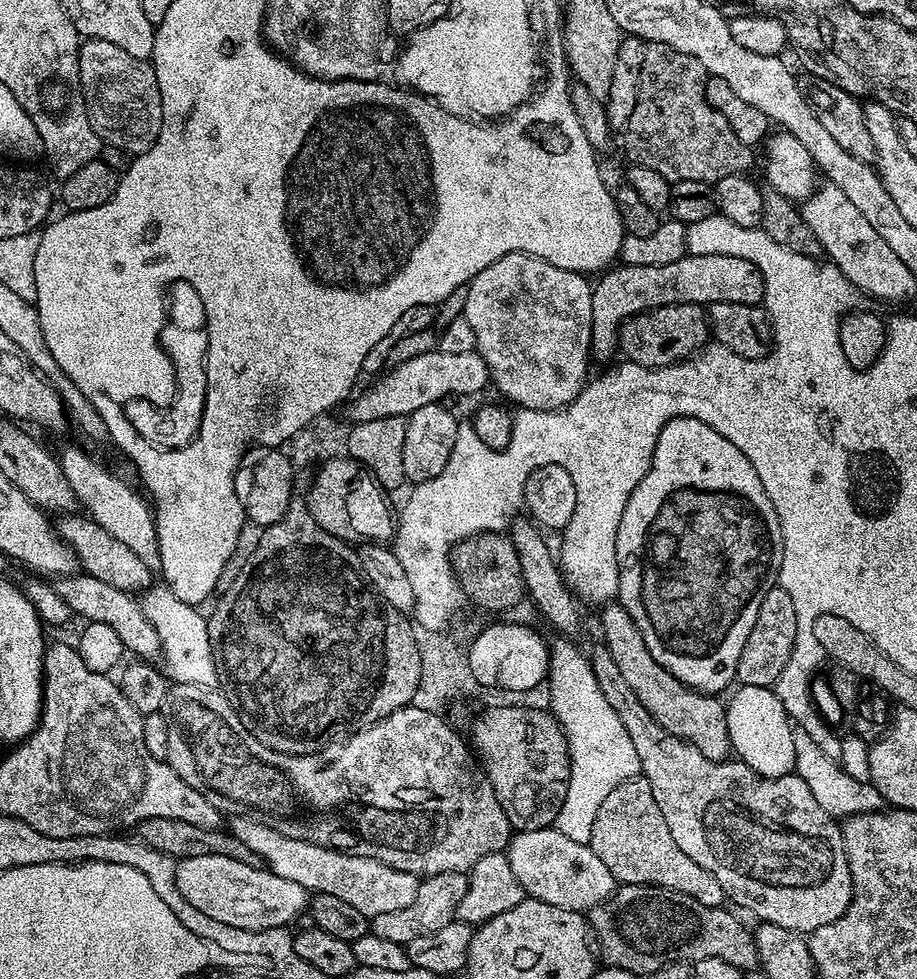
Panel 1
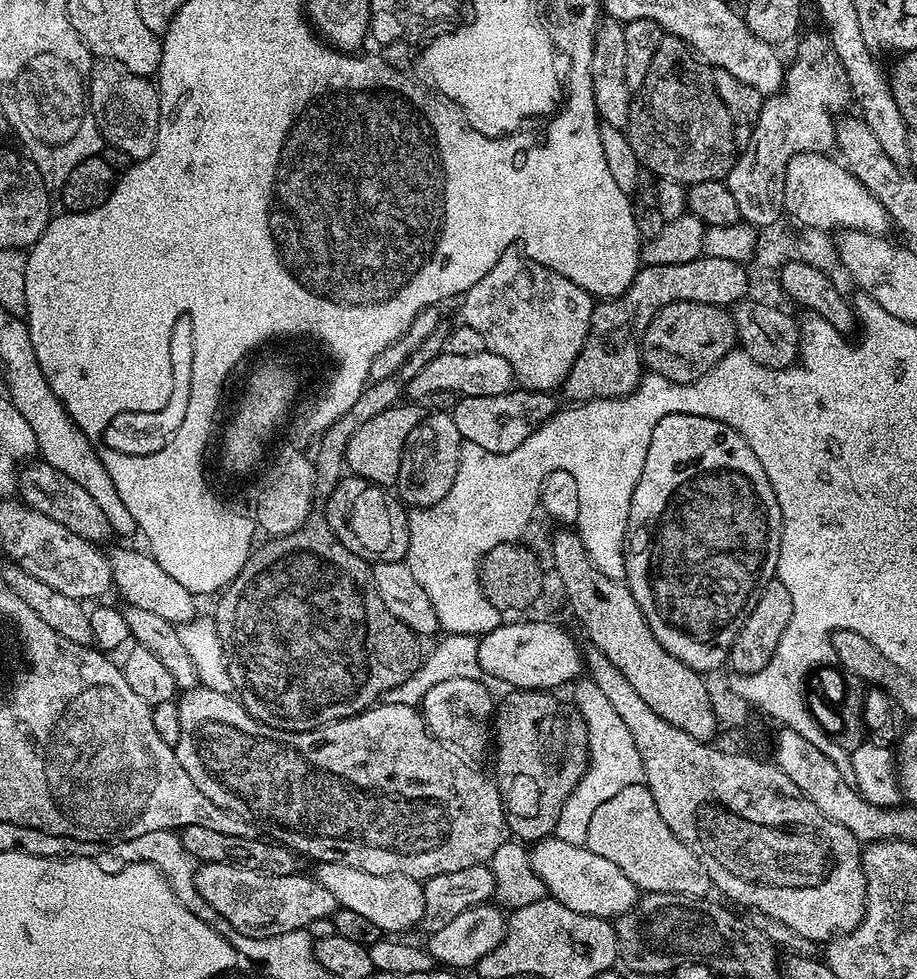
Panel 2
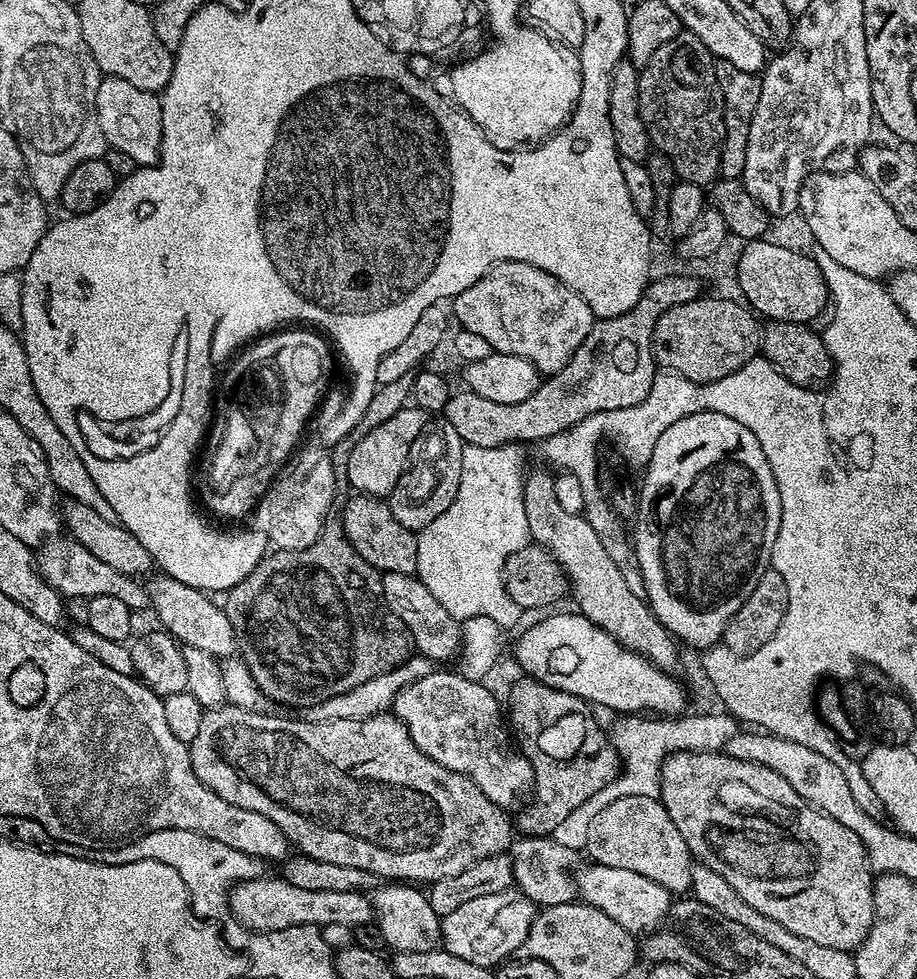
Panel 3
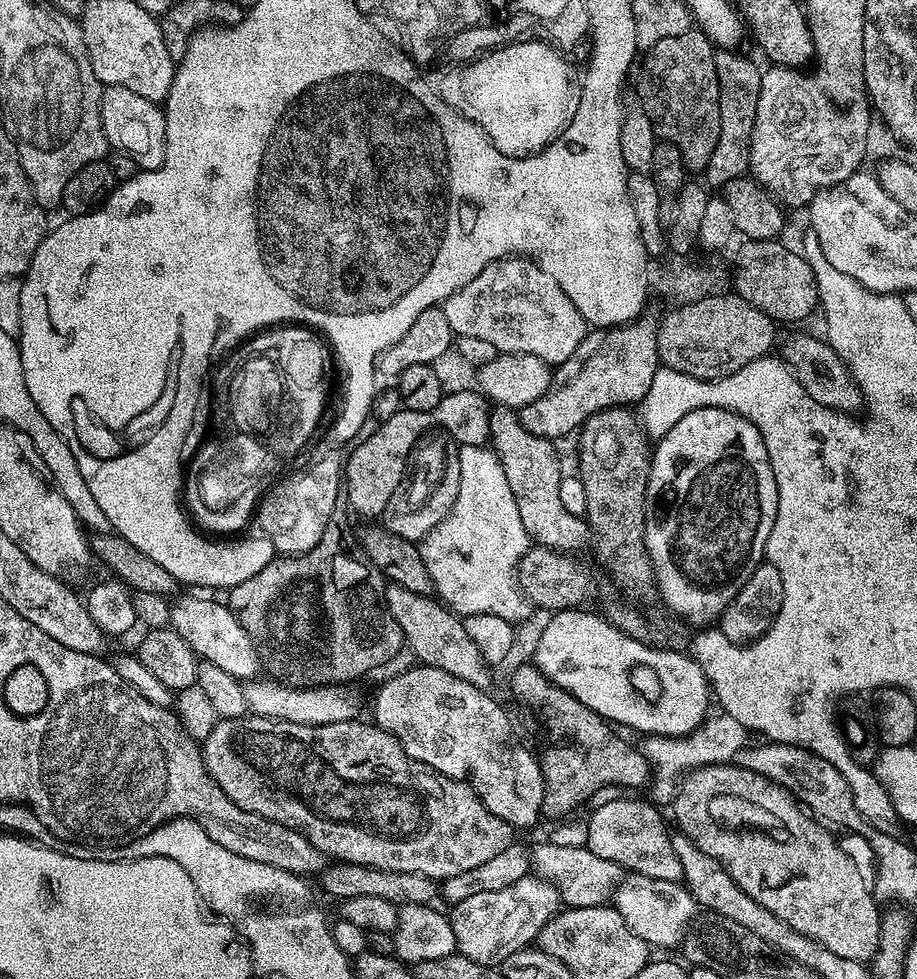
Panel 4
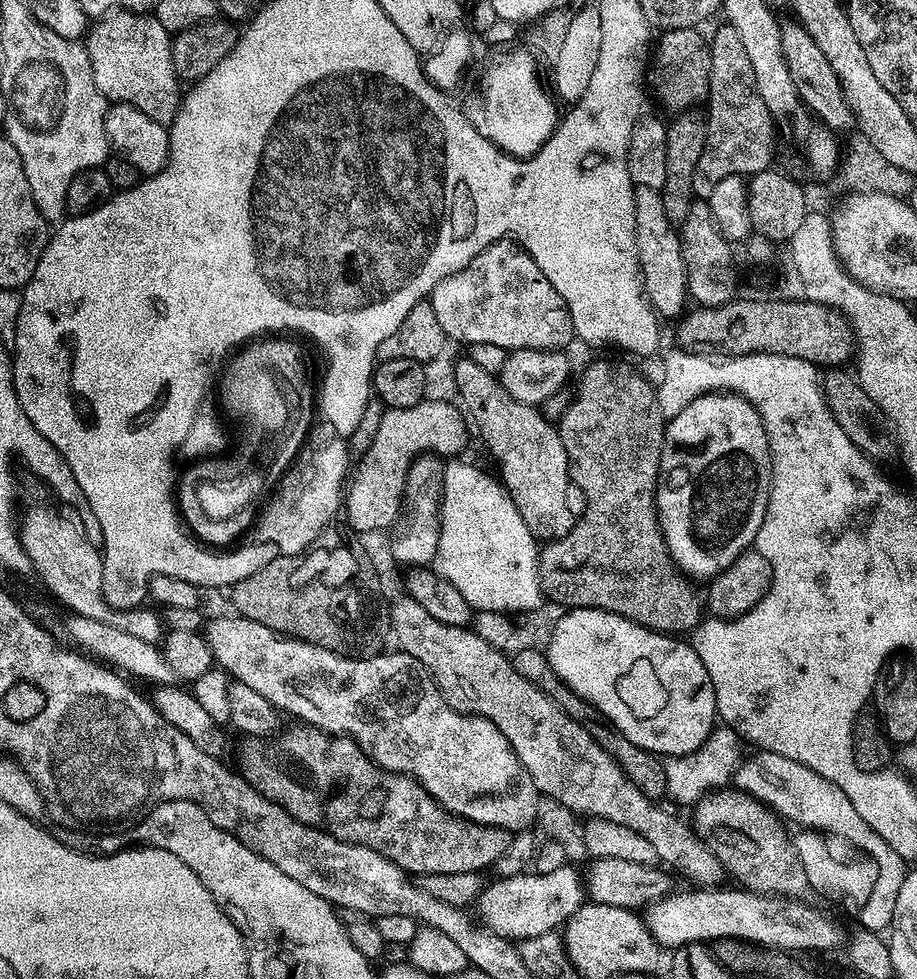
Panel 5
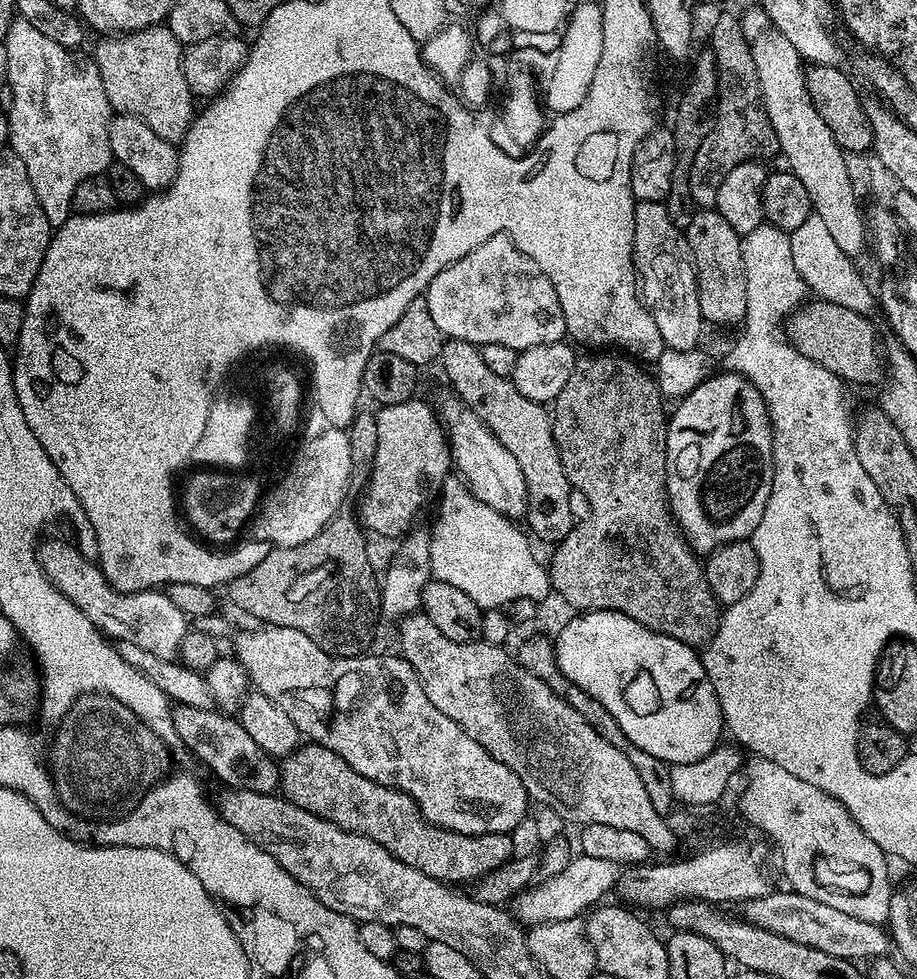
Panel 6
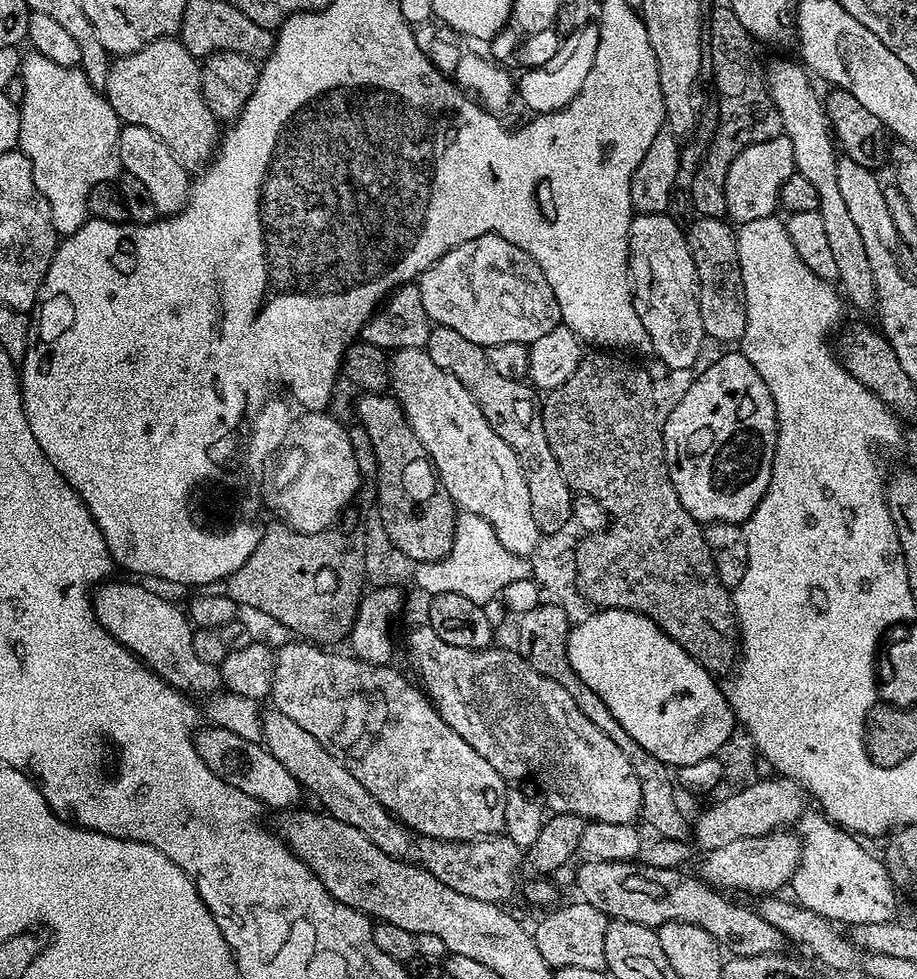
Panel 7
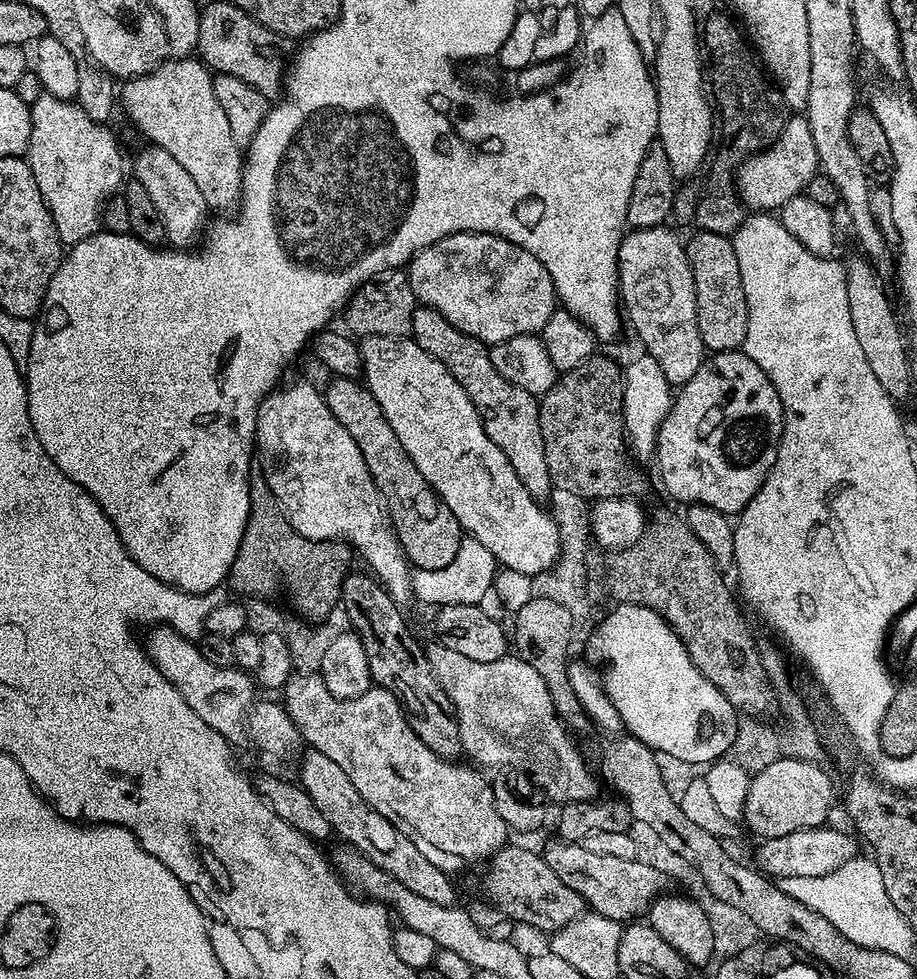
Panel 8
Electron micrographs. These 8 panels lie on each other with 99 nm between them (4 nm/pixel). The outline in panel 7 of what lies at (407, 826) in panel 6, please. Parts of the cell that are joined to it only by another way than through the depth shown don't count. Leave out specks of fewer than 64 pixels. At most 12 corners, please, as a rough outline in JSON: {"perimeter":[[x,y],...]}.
{"perimeter":[[510,837],[421,839],[419,863],[442,886],[503,905],[522,850]]}

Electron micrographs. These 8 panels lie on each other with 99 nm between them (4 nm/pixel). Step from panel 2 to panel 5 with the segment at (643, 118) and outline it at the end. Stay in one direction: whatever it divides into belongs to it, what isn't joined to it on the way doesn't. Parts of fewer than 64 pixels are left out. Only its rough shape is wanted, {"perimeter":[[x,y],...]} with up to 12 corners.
{"perimeter":[[696,28],[657,39],[648,84],[666,108],[707,99],[709,41]]}

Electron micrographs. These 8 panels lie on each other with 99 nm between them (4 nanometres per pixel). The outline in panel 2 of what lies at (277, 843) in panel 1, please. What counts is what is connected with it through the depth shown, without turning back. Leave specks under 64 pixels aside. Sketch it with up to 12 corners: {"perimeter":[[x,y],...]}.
{"perimeter":[[315,865],[337,905],[384,934],[424,918],[424,885],[354,866]]}

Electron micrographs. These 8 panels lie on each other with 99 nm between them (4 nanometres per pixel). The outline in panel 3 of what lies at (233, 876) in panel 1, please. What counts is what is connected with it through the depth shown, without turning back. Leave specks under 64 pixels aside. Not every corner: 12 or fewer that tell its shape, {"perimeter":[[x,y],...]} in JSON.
{"perimeter":[[242,880],[228,909],[255,932],[373,923],[364,892]]}

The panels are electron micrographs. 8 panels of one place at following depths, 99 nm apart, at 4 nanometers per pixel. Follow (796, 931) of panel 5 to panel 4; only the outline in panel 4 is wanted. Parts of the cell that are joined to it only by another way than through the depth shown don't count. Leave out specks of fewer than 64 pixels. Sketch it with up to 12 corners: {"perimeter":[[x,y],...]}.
{"perimeter":[[635,874],[614,906],[653,949],[679,949],[698,913],[683,883]]}

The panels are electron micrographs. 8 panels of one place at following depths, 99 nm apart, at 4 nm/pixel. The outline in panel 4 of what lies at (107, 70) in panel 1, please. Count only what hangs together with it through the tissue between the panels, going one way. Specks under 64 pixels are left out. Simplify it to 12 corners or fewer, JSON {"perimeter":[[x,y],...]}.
{"perimeter":[[124,86],[100,93],[109,145],[153,172],[166,158],[157,101]]}

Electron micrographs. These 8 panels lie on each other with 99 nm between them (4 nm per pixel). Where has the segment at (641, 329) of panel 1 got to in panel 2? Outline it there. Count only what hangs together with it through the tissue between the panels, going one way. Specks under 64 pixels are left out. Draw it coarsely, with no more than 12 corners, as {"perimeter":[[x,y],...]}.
{"perimeter":[[662,306],[640,343],[643,367],[679,384],[737,347],[727,307]]}

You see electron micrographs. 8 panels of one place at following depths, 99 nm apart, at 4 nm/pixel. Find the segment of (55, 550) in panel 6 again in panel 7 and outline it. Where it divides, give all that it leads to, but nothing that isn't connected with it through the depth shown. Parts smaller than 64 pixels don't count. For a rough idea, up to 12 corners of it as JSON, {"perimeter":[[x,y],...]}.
{"perimeter":[[143,583],[95,589],[96,621],[181,694],[221,687],[183,607]]}

